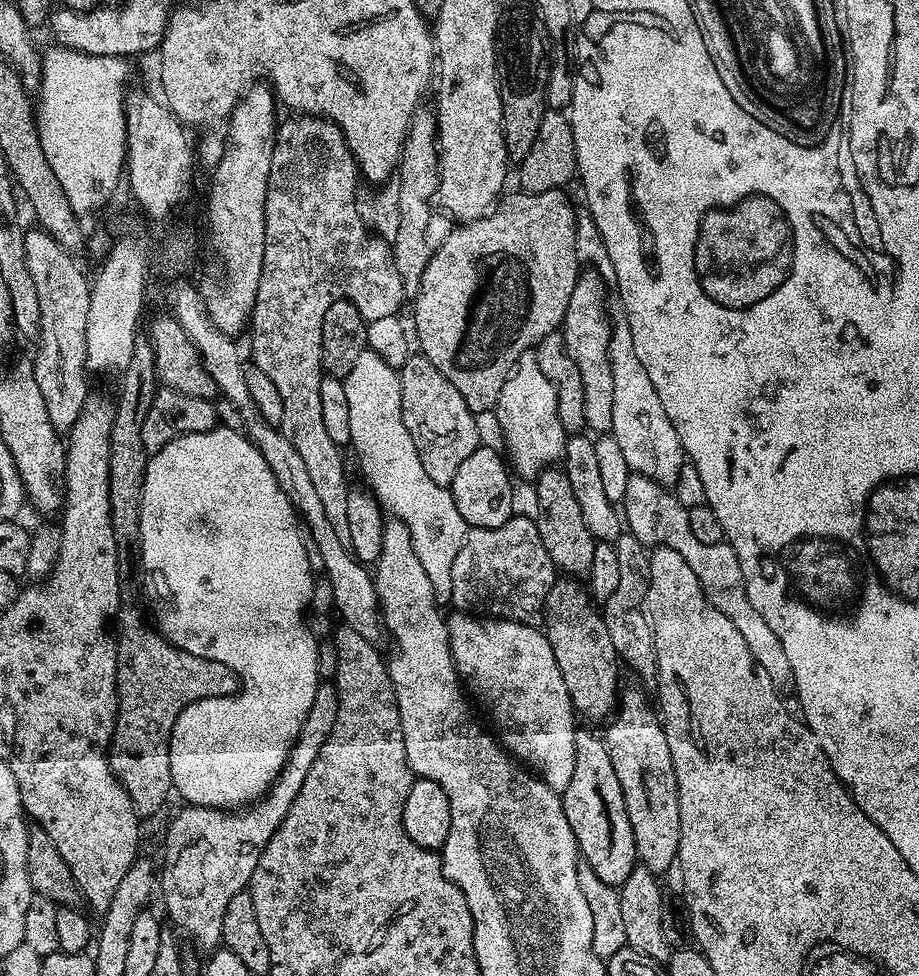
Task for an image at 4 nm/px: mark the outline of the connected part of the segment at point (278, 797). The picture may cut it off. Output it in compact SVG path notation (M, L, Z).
M321 683L316 691L314 706L310 706L308 721L300 730L300 737L288 753L288 759L284 761L284 768L273 782L267 793L260 797L255 804L240 810L225 810L223 808L202 808L199 806L184 806L180 813L172 820L168 828L168 844L172 848L180 848L176 857L165 866L164 872L158 876L158 892L164 895L164 904L168 907L168 916L171 923L177 929L181 928L190 939L194 940L198 947L216 950L221 947L222 918L226 914L226 906L230 906L230 898L234 894L247 889L250 878L254 874L254 866L258 866L258 858L270 842L270 838L278 830L282 818L290 810L294 798L298 798L298 790L302 790L302 782L306 782L306 774L310 774L310 766L314 766L314 758L318 758L318 750L326 742L330 730L334 730L334 722L338 718L338 694L335 683Z

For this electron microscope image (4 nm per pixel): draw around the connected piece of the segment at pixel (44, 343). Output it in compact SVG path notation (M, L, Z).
M32 228L25 231L23 245L26 249L26 262L34 279L35 293L38 294L37 324L40 333L36 337L38 350L32 360L35 381L38 382L51 424L57 432L64 434L71 431L90 395L86 319L89 314L91 285L73 253L59 246L42 228Z

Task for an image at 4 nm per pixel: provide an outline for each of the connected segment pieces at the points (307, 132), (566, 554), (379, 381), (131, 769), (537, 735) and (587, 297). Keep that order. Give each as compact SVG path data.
M300 118L292 124L292 128L277 131L276 145L272 151L272 161L270 162L270 172L268 174L268 189L266 190L266 200L264 202L264 253L262 254L262 272L260 274L260 285L256 295L256 305L252 307L250 317L250 332L252 328L252 360L251 363L258 370L262 370L270 377L270 382L278 386L278 394L282 394L282 422L278 426L284 433L285 438L298 450L299 457L302 458L303 465L306 466L307 473L310 474L310 482L314 485L314 490L318 494L318 499L322 501L322 507L326 510L326 519L330 521L330 526L334 526L334 534L342 538L347 538L350 534L349 519L346 518L346 500L350 489L348 476L344 473L344 460L340 457L341 449L332 441L330 434L326 434L326 425L322 422L322 394L320 393L320 378L322 369L320 366L320 331L322 330L322 318L326 310L335 300L348 300L354 307L364 315L365 321L374 318L386 318L395 316L401 311L400 303L406 300L402 278L392 261L391 247L379 238L368 240L364 233L364 220L360 217L360 208L356 205L356 176L358 178L358 165L352 149L348 147L348 140L344 137L344 131L339 126L332 123L327 118Z
M553 466L536 477L534 487L536 487L534 519L538 526L538 534L542 534L542 546L546 546L546 554L550 554L557 569L565 577L587 577L598 541L590 534L586 518L582 518L582 506L578 506L578 498L574 498L570 478L564 473L563 467Z
M366 350L358 354L358 362L354 362L354 370L343 377L346 386L346 398L350 405L350 444L356 447L360 455L360 468L368 475L371 491L378 499L382 509L391 513L395 519L401 520L410 530L410 542L414 544L414 554L418 554L418 562L422 562L422 570L426 570L426 578L430 578L430 586L434 586L436 603L444 606L452 599L452 567L454 558L458 558L458 550L462 550L462 542L466 538L469 526L458 514L458 506L454 506L454 498L448 488L438 486L438 482L430 479L426 469L422 467L422 458L418 458L418 450L414 450L414 438L410 438L410 430L406 430L406 422L402 422L402 390L400 389L400 373L392 368L376 352Z
M127 606L121 607L118 612L118 624L120 620L120 636L115 637L116 641L116 729L112 735L112 747L108 754L108 761L112 767L112 772L120 780L121 786L126 790L126 794L130 794L132 799L132 805L137 810L137 813L141 817L147 818L152 816L160 807L164 804L164 799L167 798L168 792L173 791L172 775L170 774L170 734L174 730L174 722L178 722L178 714L182 714L186 710L186 706L190 706L194 702L199 700L205 700L206 698L214 698L215 696L230 696L237 691L238 681L236 675L226 666L222 666L222 662L217 660L211 660L210 658L202 658L198 654L190 654L186 650L182 650L178 646L174 646L168 641L164 635L158 631L150 623L149 617L140 608L127 608Z
M463 610L455 614L447 617L450 650L467 691L480 699L500 727L498 736L503 747L539 773L555 792L563 794L568 776L574 774L578 717L570 710L566 682L560 680L558 662L554 662L545 633L535 632L531 623L522 620L489 618Z
M595 270L581 271L576 280L574 294L570 294L570 306L566 306L562 335L564 348L582 376L585 399L585 422L593 433L608 434L612 430L614 410L614 374L608 357L613 321L608 321L608 308L604 305L605 277Z

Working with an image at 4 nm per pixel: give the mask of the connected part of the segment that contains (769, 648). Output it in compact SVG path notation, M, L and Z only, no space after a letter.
M633 474L630 482L626 482L626 494L622 501L622 520L627 531L631 532L638 542L646 546L663 546L670 550L678 550L682 558L686 558L686 566L694 570L694 578L702 586L708 601L730 622L734 622L738 634L750 646L750 654L754 654L756 663L766 674L769 685L777 690L793 687L790 661L786 659L786 650L782 650L782 642L778 642L778 634L766 626L766 621L754 606L750 606L746 586L742 578L742 566L738 566L738 554L734 554L732 545L725 542L706 546L706 542L698 542L694 534L690 534L690 518L688 509L678 502L675 491L669 490L665 485L654 482L645 476Z

